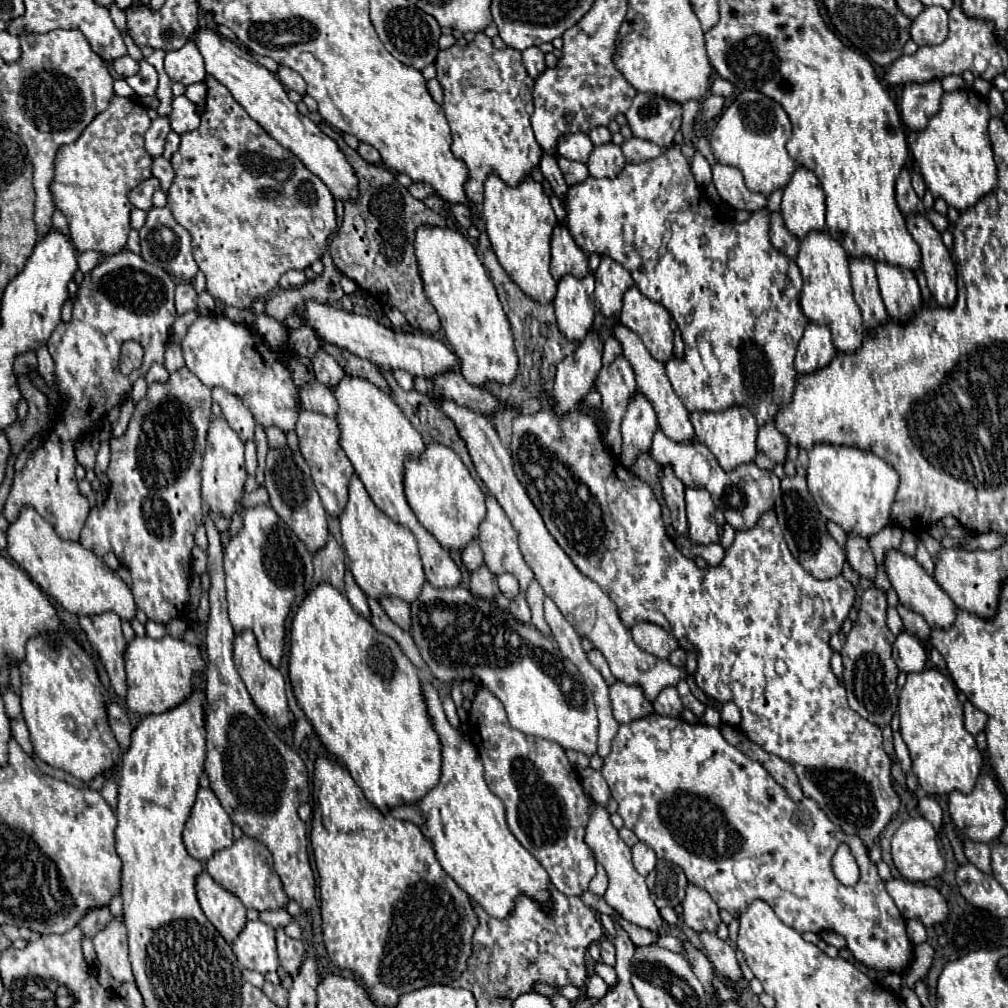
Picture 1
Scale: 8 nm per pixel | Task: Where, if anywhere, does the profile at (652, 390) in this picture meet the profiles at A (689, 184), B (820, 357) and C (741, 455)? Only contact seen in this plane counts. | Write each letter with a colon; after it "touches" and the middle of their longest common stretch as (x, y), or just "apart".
A: touches (674, 390)
B: apart
C: touches (692, 426)

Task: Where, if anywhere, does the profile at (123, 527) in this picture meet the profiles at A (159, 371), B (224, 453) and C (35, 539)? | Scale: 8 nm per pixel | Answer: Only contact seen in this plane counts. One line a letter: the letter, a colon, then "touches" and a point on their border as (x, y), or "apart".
A: touches (160, 381)
B: touches (202, 462)
C: touches (89, 550)

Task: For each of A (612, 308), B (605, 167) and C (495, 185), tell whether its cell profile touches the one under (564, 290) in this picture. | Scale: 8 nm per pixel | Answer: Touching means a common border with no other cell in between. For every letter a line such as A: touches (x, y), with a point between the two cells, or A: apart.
A: touches (593, 292)
B: apart
C: touches (555, 291)

